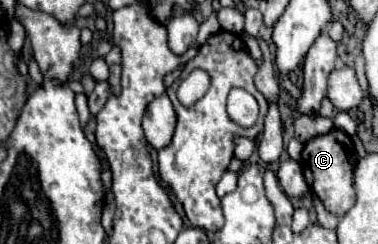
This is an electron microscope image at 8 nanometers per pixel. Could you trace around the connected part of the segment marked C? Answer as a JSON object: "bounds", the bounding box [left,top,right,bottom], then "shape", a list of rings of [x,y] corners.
{"bounds":[299,128,357,216],"shape":[[[333,128],[331,132],[315,136],[309,142],[305,142],[299,164],[303,168],[303,174],[305,174],[309,188],[323,202],[323,206],[329,214],[343,216],[349,208],[353,208],[353,202],[355,202],[353,170],[357,164],[357,154],[353,148],[353,140],[343,130]]]}

